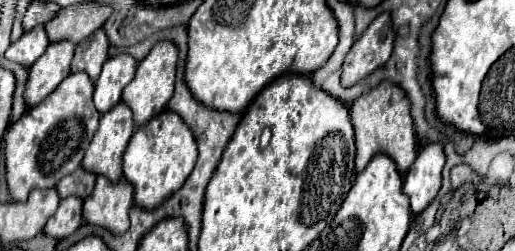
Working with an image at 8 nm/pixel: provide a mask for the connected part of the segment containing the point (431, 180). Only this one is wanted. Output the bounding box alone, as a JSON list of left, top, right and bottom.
[404,144,444,214]

